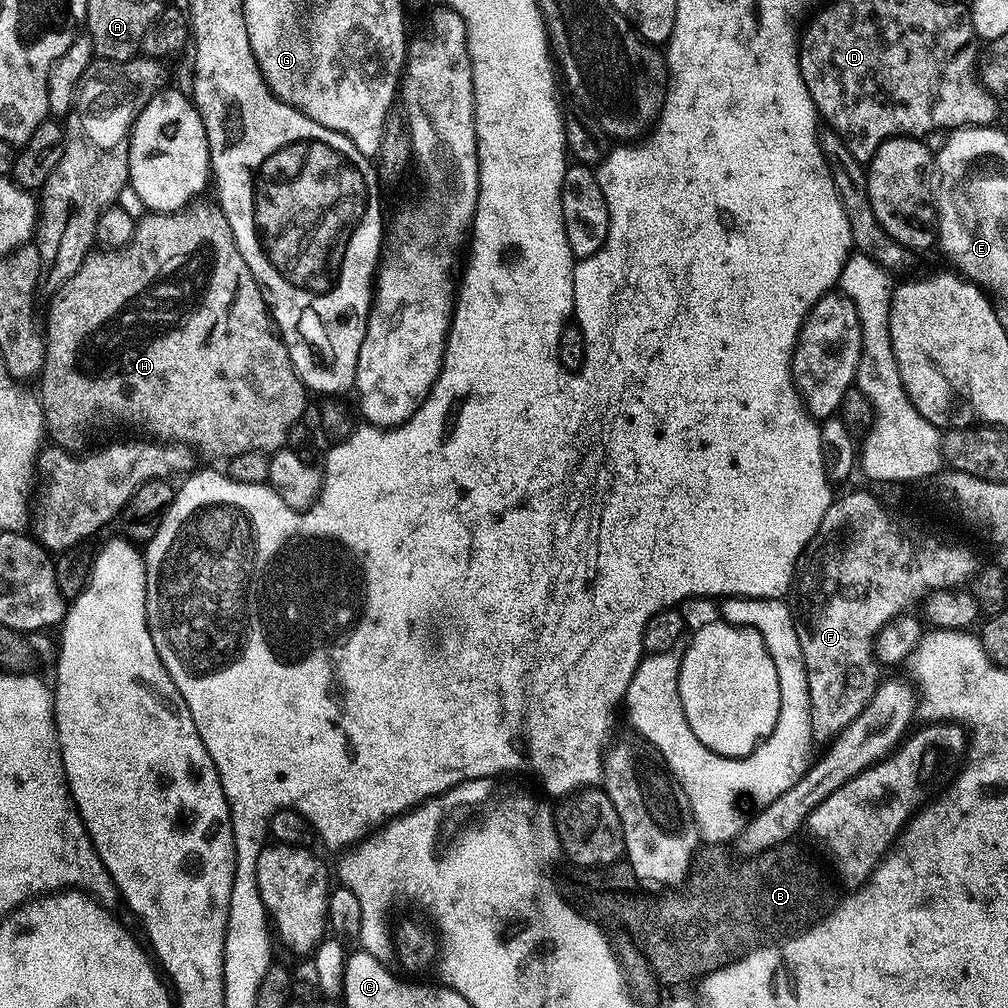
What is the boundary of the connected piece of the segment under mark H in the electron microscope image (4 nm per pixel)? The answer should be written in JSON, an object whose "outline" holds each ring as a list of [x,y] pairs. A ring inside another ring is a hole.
{"outline":[[[193,202],[184,208],[179,208],[176,212],[154,212],[149,211],[136,221],[136,229],[134,230],[134,238],[125,246],[125,248],[113,248],[111,250],[93,250],[88,253],[88,257],[82,262],[82,266],[78,271],[71,273],[63,284],[55,289],[56,297],[52,300],[52,305],[48,308],[48,336],[44,340],[44,367],[40,369],[38,383],[40,383],[40,392],[38,391],[38,399],[40,409],[44,415],[44,426],[47,435],[50,437],[51,443],[57,448],[64,449],[65,452],[73,454],[79,453],[80,447],[84,444],[84,432],[91,430],[95,424],[100,424],[104,420],[104,412],[112,412],[112,416],[116,420],[121,420],[124,424],[133,424],[136,428],[141,428],[144,432],[149,432],[149,437],[155,438],[160,442],[171,442],[173,445],[181,445],[191,450],[197,456],[205,456],[205,461],[216,462],[212,460],[220,460],[226,462],[230,457],[238,454],[246,454],[247,452],[267,452],[269,454],[285,447],[286,436],[290,431],[290,426],[298,423],[303,418],[303,410],[310,403],[309,393],[306,391],[300,376],[294,370],[294,366],[290,362],[290,354],[286,350],[284,341],[280,339],[275,327],[274,321],[269,313],[268,304],[264,301],[264,295],[260,293],[258,282],[254,278],[254,274],[250,274],[250,266],[246,266],[246,258],[242,258],[242,254],[238,250],[238,246],[234,242],[234,234],[230,230],[230,222],[226,222],[226,214],[221,210],[219,203],[199,204]]]}

